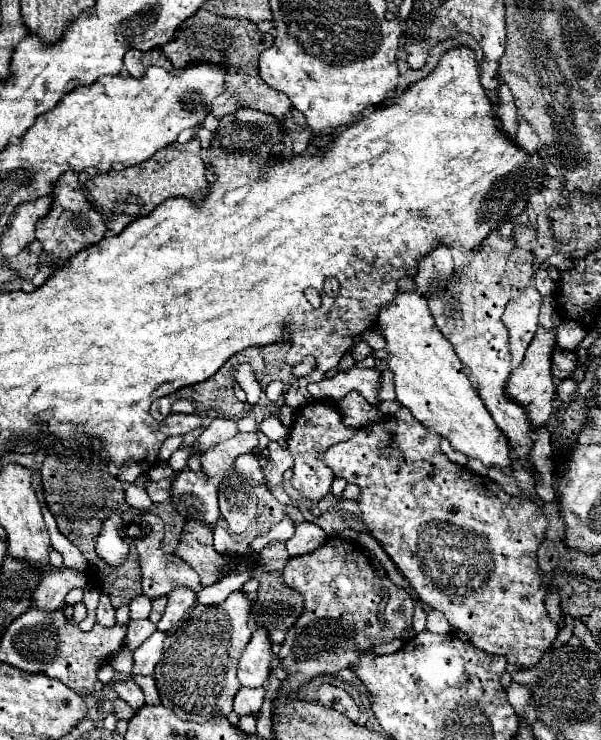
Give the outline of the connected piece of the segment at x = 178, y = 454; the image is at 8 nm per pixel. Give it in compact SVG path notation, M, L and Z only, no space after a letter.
M177 449L173 455L171 455L171 459L169 459L169 465L171 465L171 469L187 469L187 455L189 455L189 449Z

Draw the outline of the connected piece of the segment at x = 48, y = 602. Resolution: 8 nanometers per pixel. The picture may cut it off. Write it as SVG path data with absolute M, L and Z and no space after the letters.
M71 567L51 569L51 573L47 573L47 577L43 577L41 583L37 585L37 589L33 591L33 605L51 611L51 609L59 607L59 603L63 603L65 595L75 587L83 587L81 571L71 569Z

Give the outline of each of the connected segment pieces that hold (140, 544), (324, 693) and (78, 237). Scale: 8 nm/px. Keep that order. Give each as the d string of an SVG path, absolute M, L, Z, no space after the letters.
M141 513L137 517L146 521L151 531L147 531L149 535L145 537L135 537L135 547L137 547L137 553L139 555L139 561L141 561L141 575L143 575L143 593L151 599L155 597L161 597L161 595L169 595L175 587L189 587L193 591L201 591L201 583L199 583L199 575L177 555L171 555L171 553L163 553L161 551L160 543L164 537L164 524L162 520L152 513Z
M323 683L317 693L319 693L319 699L317 701L321 705L339 711L341 715L349 717L351 721L359 721L361 709L359 709L359 705L353 701L353 697L345 689L335 687L333 683Z
M63 173L63 177L59 177L59 181L55 183L55 189L51 193L53 203L51 209L47 213L47 217L41 217L35 229L35 237L41 241L43 249L51 255L57 257L61 261L67 261L69 257L73 257L77 251L99 243L103 239L103 233L107 231L107 227L103 225L103 217L97 213L97 209L87 201L77 173Z

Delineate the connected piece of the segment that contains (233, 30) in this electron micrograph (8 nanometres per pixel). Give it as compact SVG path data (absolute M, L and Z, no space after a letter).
M199 9L193 17L183 21L169 43L161 47L163 55L171 59L173 69L183 69L191 61L215 61L225 63L233 69L257 69L257 59L263 49L273 45L273 35L263 33L257 29L255 23L247 19L229 19L229 17L217 17L205 9Z

